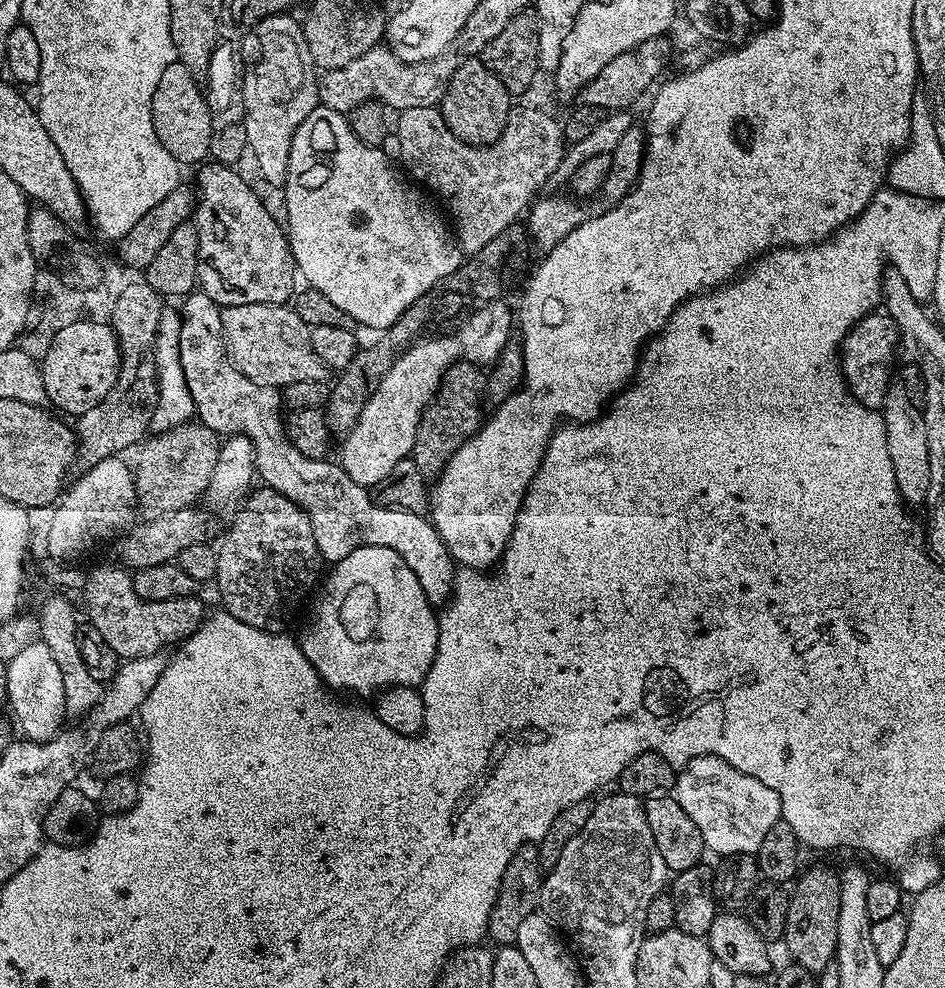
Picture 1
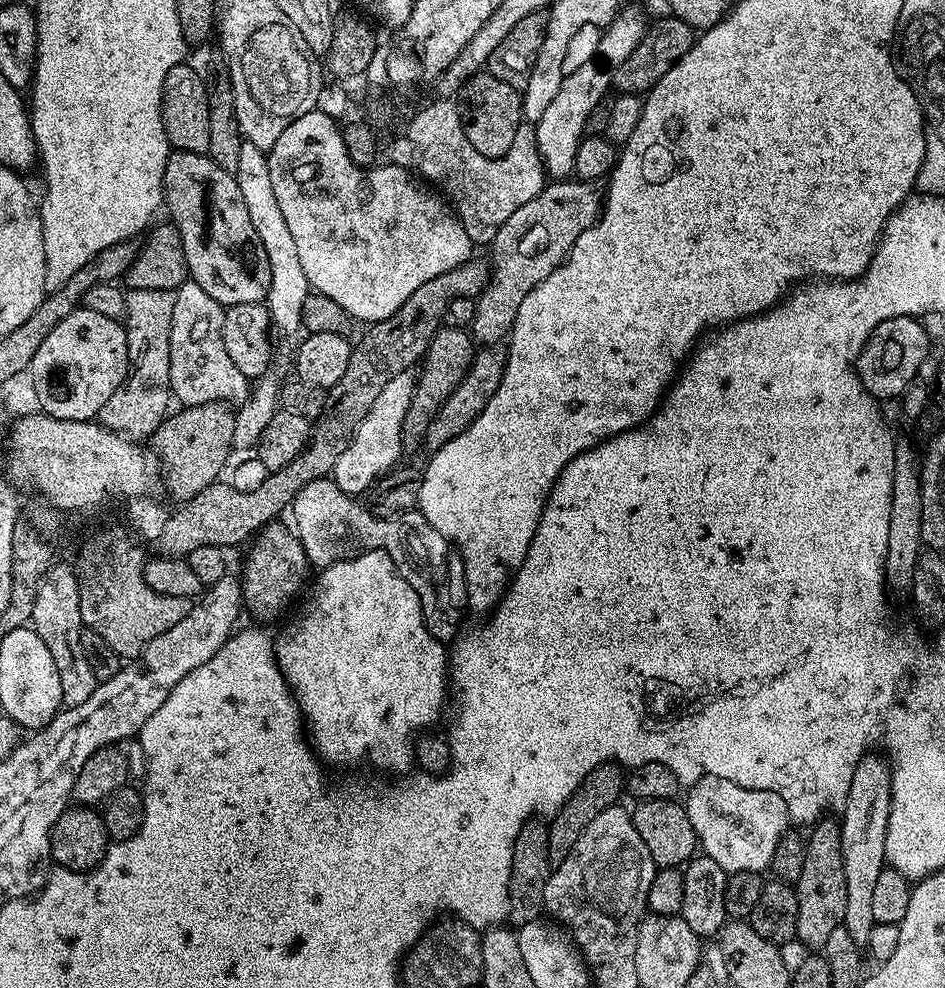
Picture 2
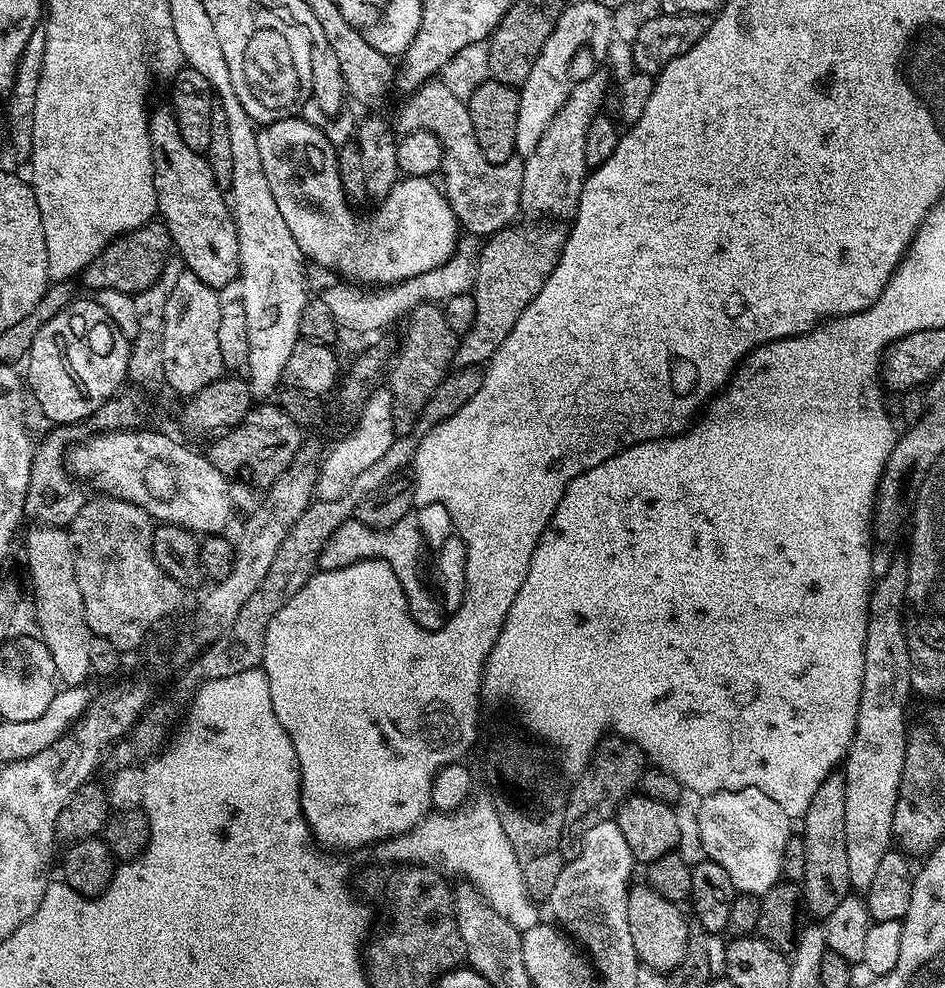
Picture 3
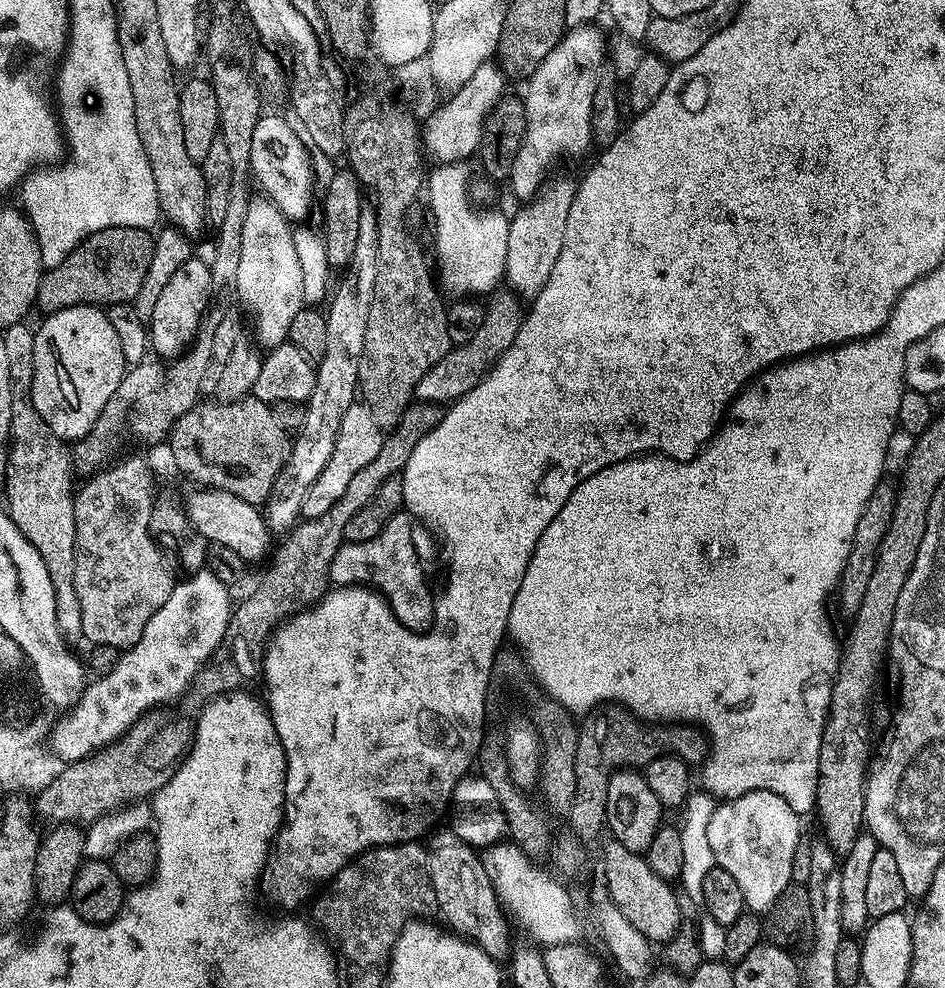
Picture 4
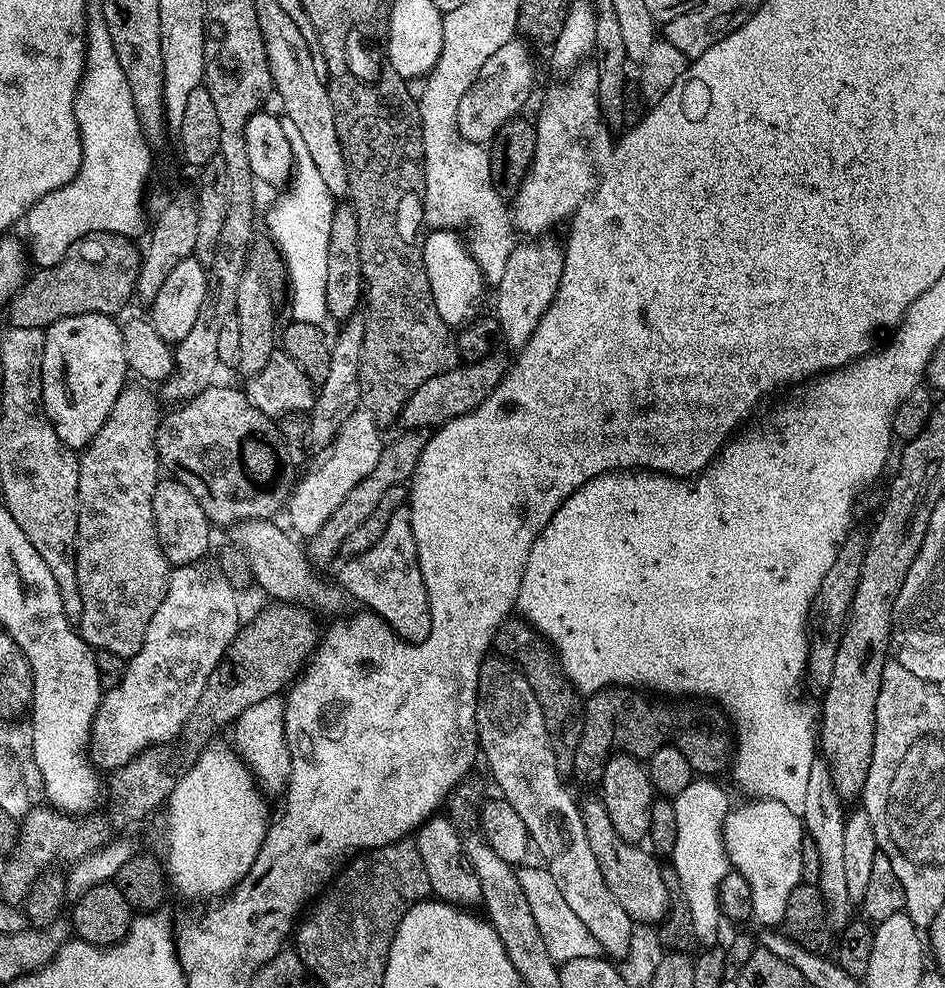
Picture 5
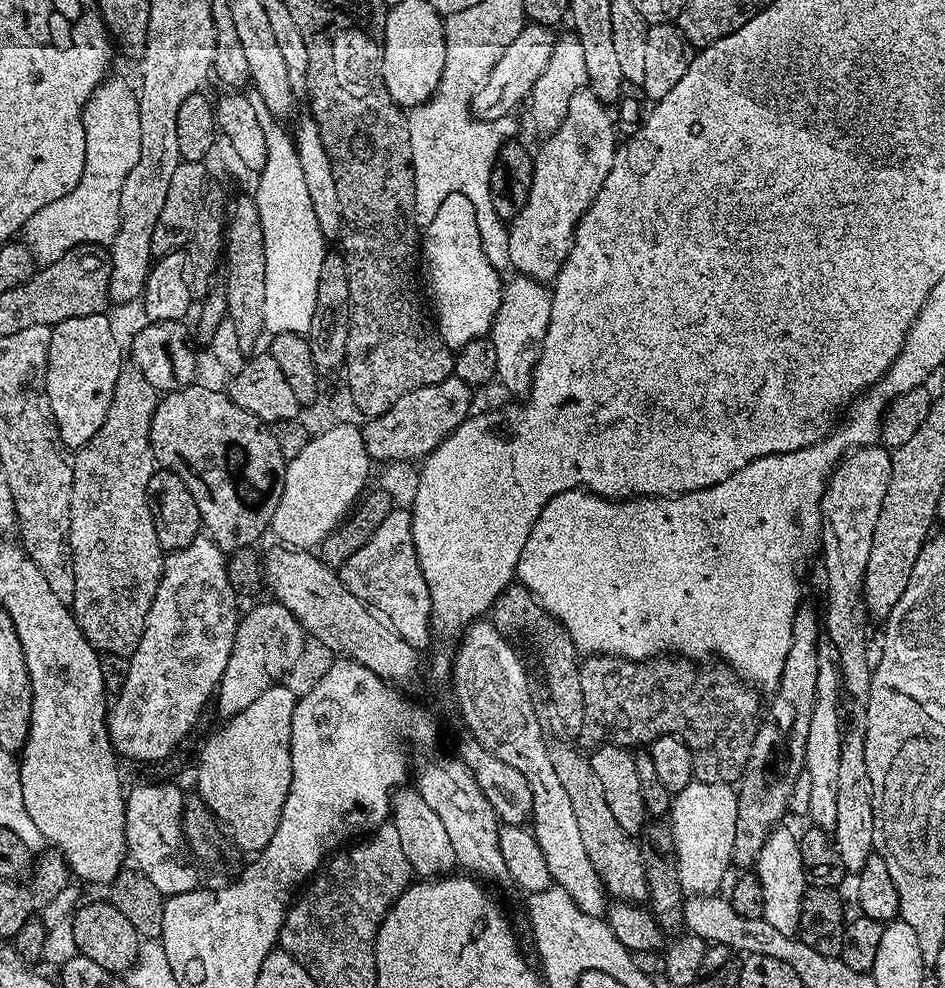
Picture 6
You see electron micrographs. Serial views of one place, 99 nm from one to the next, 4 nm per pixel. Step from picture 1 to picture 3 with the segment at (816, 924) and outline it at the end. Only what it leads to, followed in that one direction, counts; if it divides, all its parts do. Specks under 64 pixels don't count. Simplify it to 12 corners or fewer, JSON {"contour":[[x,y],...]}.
{"contour":[[843,775],[802,817],[802,904],[825,918],[852,883]]}

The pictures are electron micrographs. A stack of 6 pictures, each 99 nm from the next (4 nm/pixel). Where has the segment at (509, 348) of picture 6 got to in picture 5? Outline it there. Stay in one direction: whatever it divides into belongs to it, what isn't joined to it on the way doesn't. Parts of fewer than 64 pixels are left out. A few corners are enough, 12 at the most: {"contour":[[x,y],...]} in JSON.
{"contour":[[524,242],[495,285],[494,319],[525,348],[562,282],[564,248]]}

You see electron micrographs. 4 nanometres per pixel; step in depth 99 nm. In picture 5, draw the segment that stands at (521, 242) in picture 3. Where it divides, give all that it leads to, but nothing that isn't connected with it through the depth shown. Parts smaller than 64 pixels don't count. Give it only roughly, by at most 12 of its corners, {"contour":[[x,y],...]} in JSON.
{"contour":[[499,354],[439,372],[399,414],[408,430],[432,430],[473,412],[499,386]]}

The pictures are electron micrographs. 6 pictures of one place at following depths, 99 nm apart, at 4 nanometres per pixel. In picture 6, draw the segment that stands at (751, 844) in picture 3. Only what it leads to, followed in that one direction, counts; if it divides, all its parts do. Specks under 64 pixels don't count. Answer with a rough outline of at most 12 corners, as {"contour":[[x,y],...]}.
{"contour":[[773,828],[756,856],[763,919],[800,930],[806,891],[800,840]]}

